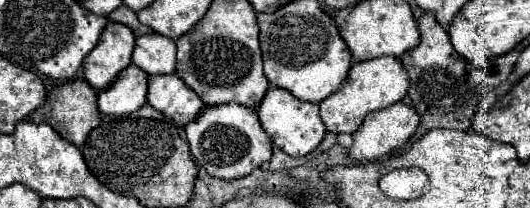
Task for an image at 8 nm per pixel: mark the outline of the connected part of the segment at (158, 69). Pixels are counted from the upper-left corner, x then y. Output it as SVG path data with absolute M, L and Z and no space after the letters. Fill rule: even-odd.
M159 33L137 37L133 63L149 75L165 75L175 71L175 41Z

